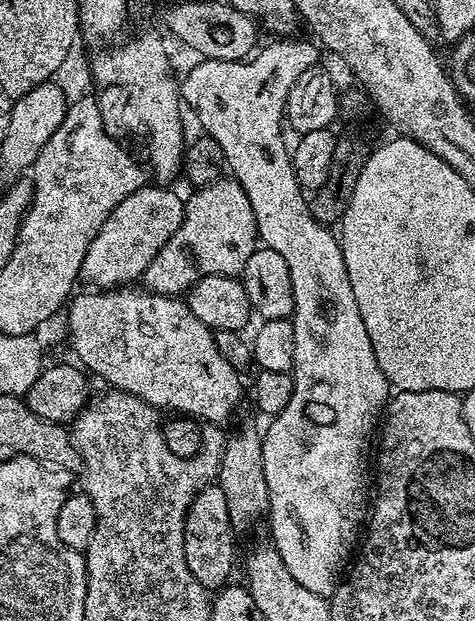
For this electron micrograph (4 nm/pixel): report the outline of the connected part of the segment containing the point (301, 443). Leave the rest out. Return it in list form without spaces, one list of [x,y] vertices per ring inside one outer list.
[[[275,39],[272,45],[264,47],[263,53],[256,52],[250,59],[200,60],[200,65],[193,66],[181,77],[181,97],[186,108],[191,108],[196,119],[207,128],[204,129],[206,136],[221,147],[229,173],[231,169],[230,176],[239,181],[249,195],[259,228],[258,240],[289,263],[295,303],[295,312],[290,318],[295,340],[291,398],[280,413],[270,418],[271,426],[262,434],[265,481],[269,483],[271,504],[270,540],[281,559],[285,559],[289,575],[293,575],[301,587],[330,598],[339,588],[341,574],[360,544],[361,530],[369,513],[367,452],[370,449],[372,452],[371,436],[374,433],[376,436],[377,426],[384,416],[389,386],[377,363],[377,355],[373,355],[373,343],[369,343],[369,331],[365,331],[361,311],[357,311],[357,299],[353,299],[340,238],[336,234],[334,237],[332,230],[311,214],[305,190],[291,162],[292,150],[283,142],[289,91],[302,73],[320,64],[320,50],[314,40],[287,40],[291,39]]]

